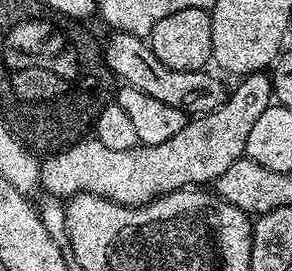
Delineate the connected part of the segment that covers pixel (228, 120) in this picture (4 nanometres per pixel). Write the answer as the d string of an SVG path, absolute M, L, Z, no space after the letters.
M268 72L250 73L242 81L245 82L234 93L232 90L227 100L213 113L186 120L183 131L171 135L167 143L141 145L131 151L110 151L95 139L82 139L68 149L46 156L41 161L41 189L60 199L74 197L76 193L97 193L120 205L145 205L177 189L205 187L208 186L208 181L209 184L216 182L217 177L223 175L227 167L231 167L231 163L245 156L247 135L251 135L251 127L255 127L255 119L259 119L259 115L263 115L263 111L267 111L267 107L274 100L273 83Z

